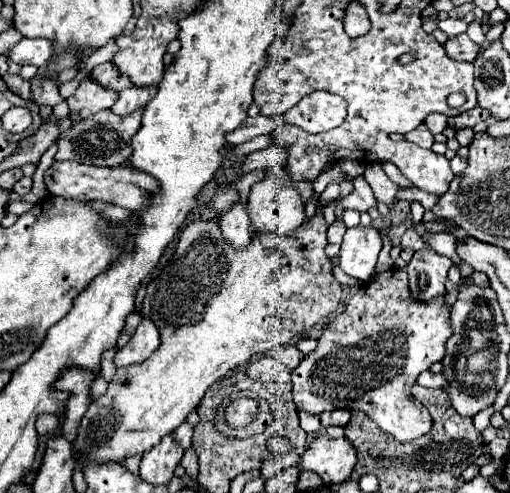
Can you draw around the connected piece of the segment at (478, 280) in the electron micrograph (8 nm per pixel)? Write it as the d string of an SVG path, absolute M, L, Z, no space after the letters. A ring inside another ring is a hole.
M472 272L470 276L466 276L466 278L460 280L458 288L460 288L462 284L472 284L472 286L478 286L478 288L488 288L488 286L490 286L490 278L488 278L484 272Z

